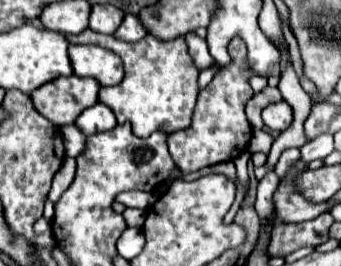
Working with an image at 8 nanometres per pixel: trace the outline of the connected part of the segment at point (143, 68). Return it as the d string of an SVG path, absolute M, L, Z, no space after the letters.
M85 29L79 35L69 35L67 41L79 45L101 45L121 57L125 69L123 81L117 87L99 89L99 101L115 113L117 123L129 121L137 137L149 137L153 131L171 133L189 127L199 93L197 91L199 71L187 53L187 43L183 37L159 41L151 35L145 35L141 41L125 43L113 39L111 35L101 35L91 29Z

